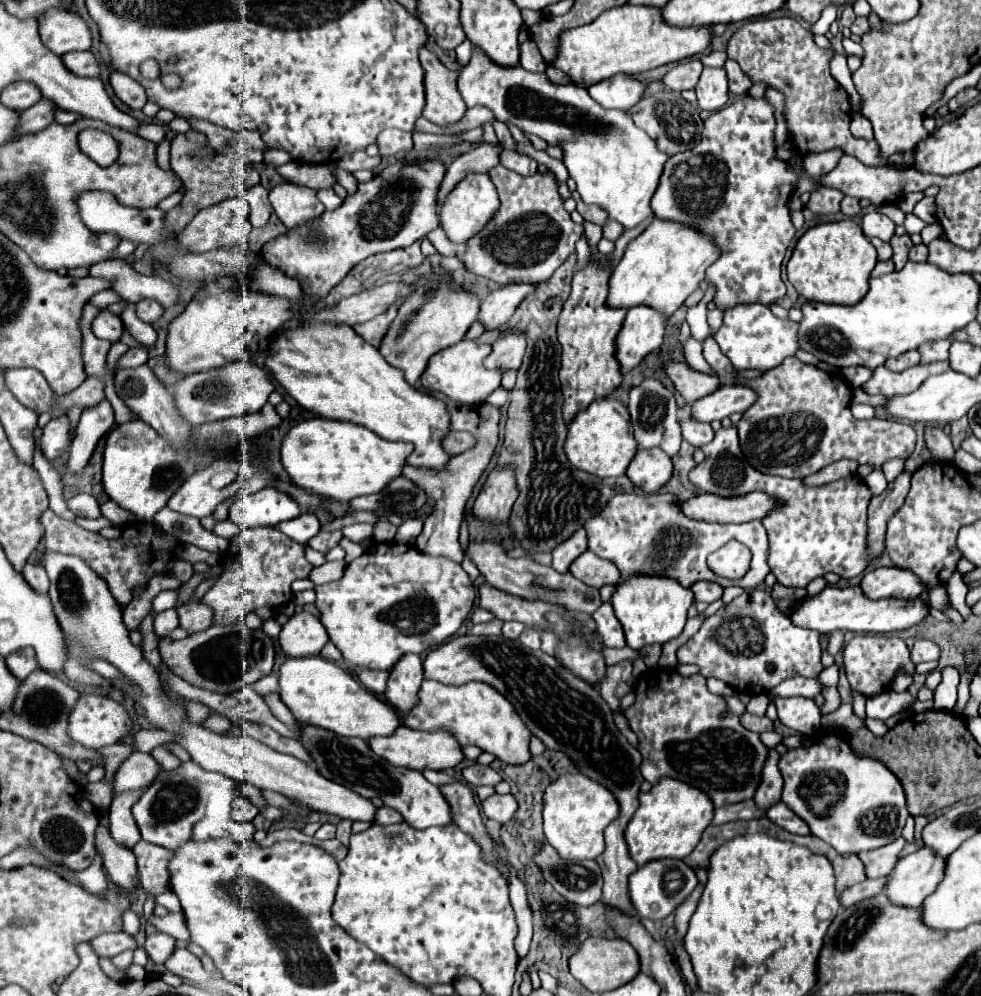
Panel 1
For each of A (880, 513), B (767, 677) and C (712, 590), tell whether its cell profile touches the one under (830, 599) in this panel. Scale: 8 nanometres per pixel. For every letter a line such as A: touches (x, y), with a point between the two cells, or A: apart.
A: apart
B: touches (802, 626)
C: apart

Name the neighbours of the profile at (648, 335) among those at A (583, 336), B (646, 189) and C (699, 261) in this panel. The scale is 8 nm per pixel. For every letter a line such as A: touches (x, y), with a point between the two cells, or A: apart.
A: touches (615, 344)
B: apart
C: touches (650, 307)

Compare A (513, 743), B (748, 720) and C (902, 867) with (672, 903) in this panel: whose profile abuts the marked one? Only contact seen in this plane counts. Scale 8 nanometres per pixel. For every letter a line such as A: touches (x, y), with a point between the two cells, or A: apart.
A: apart
B: apart
C: apart

